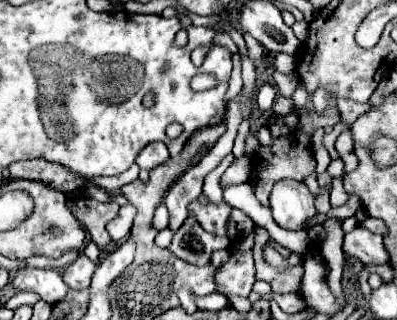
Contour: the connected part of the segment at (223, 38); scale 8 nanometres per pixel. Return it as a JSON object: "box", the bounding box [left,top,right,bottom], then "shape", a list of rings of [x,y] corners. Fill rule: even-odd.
{"box":[213,31,238,54],"shape":[[[217,31],[213,42],[214,44],[226,47],[232,54],[238,52],[238,47],[226,31]]]}

